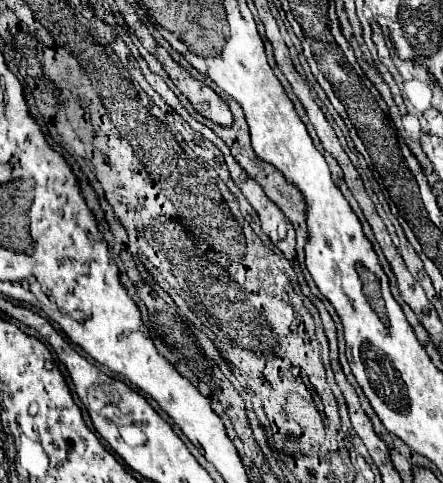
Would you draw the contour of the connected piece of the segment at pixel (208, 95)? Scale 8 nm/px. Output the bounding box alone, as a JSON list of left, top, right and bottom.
[167,67,233,127]

